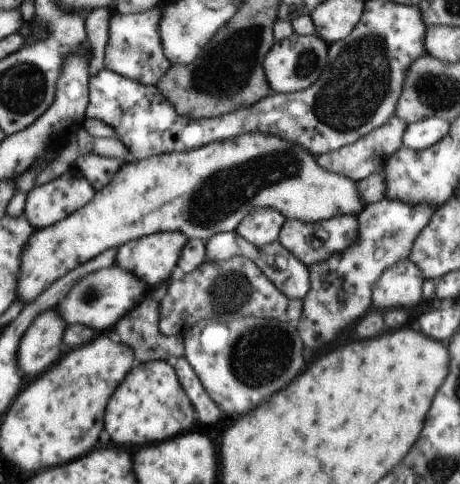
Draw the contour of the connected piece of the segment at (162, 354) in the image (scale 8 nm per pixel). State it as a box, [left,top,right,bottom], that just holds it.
[113,297,184,366]

